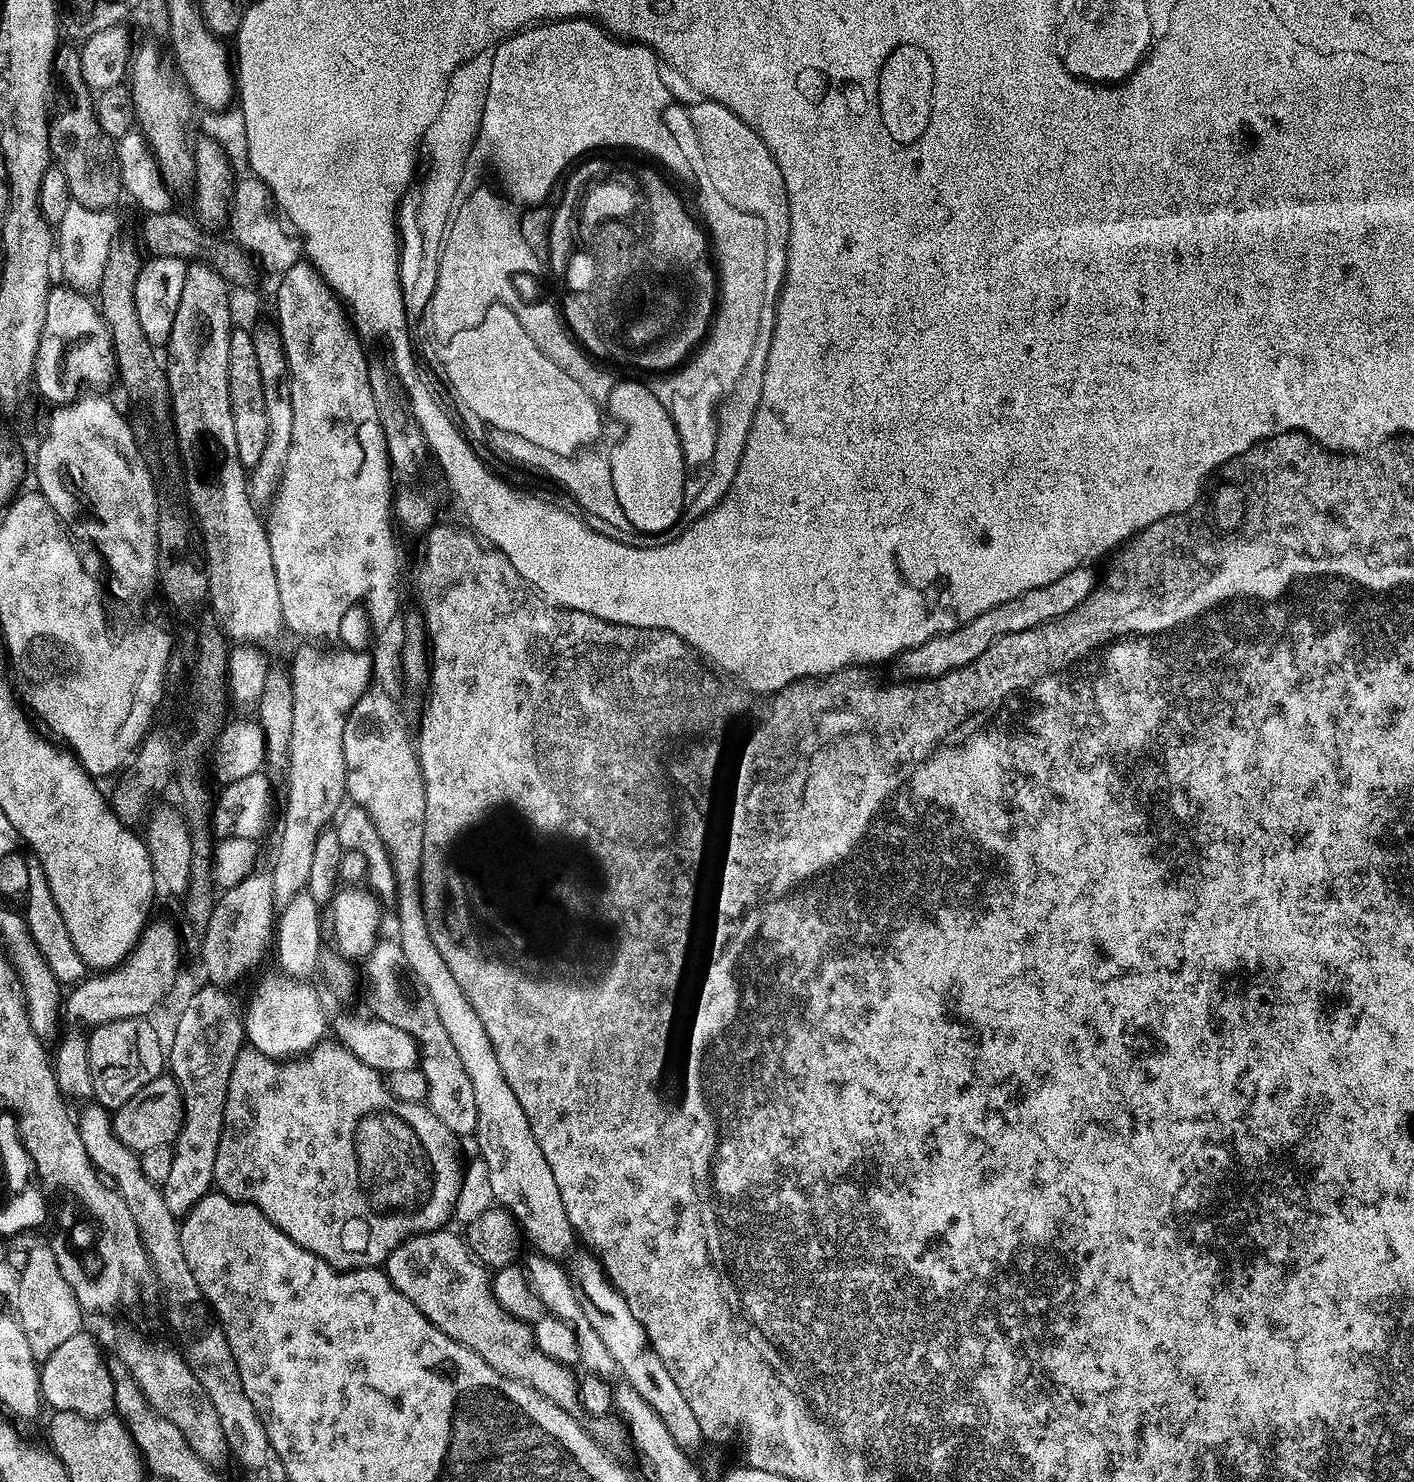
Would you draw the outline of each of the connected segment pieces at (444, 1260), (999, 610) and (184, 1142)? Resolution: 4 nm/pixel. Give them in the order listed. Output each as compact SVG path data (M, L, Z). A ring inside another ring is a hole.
M444 1231L423 1232L402 1241L382 1265L382 1271L388 1277L389 1284L401 1292L435 1328L442 1330L442 1334L474 1350L474 1354L478 1354L478 1358L482 1358L482 1362L486 1362L498 1374L517 1380L519 1384L542 1394L562 1410L575 1413L580 1408L580 1397L577 1377L572 1377L573 1369L537 1351L529 1325L523 1319L513 1318L490 1295L486 1278L484 1282L485 1269L470 1255L465 1241L461 1237L459 1240L452 1232Z
M1081 566L1070 570L1054 582L1046 582L1046 586L1026 590L1018 594L1018 598L1010 598L1010 602L1002 602L1002 606L994 606L994 610L978 614L978 618L958 626L944 636L935 636L918 646L905 648L895 657L894 665L908 680L933 680L959 668L966 668L976 663L990 645L998 642L998 638L1006 634L1018 634L1022 630L1034 630L1034 626L1062 618L1062 614L1070 614L1070 610L1084 602L1097 586L1098 572L1092 568L1095 567Z
M207 986L192 992L188 1001L180 1008L176 1016L176 1029L172 1032L172 1045L166 1048L166 1064L170 1075L180 1088L182 1101L182 1119L180 1128L176 1131L176 1138L171 1145L170 1155L166 1160L166 1167L162 1177L162 1193L164 1204L173 1216L180 1218L188 1212L213 1187L212 1166L214 1154L220 1137L220 1126L224 1114L224 1089L226 1087L226 1069L234 1053L241 1047L244 1040L244 1026L238 1006L232 1002L232 996L220 986Z

